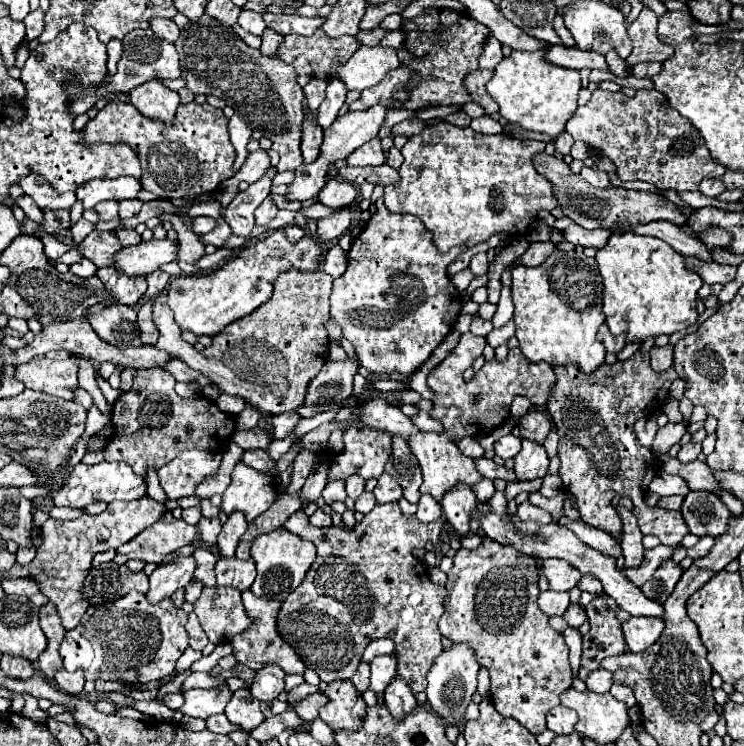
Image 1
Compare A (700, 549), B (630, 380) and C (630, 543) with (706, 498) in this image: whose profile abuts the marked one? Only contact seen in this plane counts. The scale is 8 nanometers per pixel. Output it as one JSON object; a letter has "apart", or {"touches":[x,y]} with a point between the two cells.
{"A":{"touches":[707,535]},"B":{"touches":[684,520]},"C":"apart"}

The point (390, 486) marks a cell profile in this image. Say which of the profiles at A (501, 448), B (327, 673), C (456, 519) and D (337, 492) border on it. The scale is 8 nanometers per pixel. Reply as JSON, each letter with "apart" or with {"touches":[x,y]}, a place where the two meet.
{"A":"apart","B":{"touches":[387,502]},"C":"apart","D":"apart"}

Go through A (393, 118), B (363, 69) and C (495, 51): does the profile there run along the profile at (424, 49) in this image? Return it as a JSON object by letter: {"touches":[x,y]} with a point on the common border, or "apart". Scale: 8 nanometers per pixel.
{"A":{"touches":[409,109]},"B":{"touches":[387,73]},"C":{"touches":[482,50]}}

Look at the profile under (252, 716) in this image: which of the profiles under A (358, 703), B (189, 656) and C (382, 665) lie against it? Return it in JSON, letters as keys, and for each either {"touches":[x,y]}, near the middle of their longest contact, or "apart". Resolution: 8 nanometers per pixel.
{"A":"apart","B":"apart","C":"apart"}

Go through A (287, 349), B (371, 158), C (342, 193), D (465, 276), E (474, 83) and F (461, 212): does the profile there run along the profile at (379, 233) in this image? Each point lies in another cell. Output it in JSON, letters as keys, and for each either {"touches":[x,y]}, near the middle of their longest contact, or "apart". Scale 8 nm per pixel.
{"A":{"touches":[329,297]},"B":"apart","C":"apart","D":{"touches":[454,286]},"E":"apart","F":{"touches":[423,224]}}

